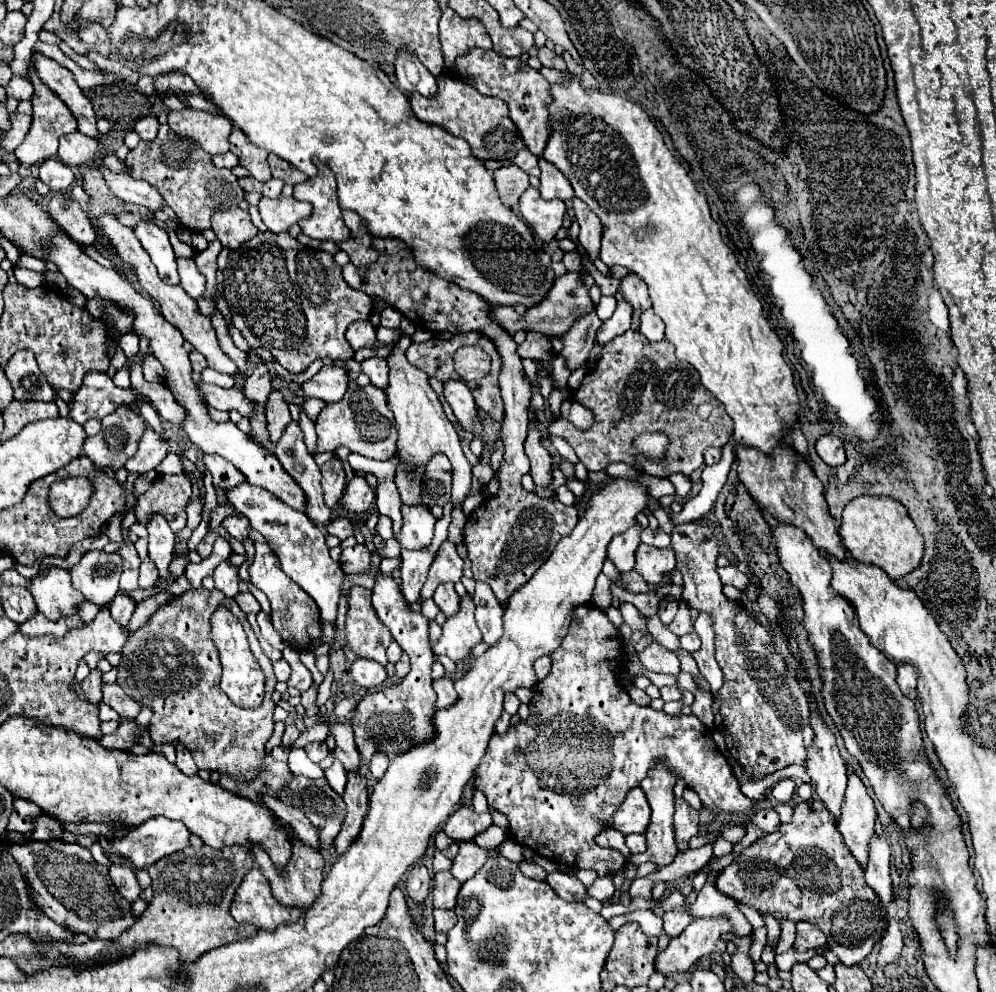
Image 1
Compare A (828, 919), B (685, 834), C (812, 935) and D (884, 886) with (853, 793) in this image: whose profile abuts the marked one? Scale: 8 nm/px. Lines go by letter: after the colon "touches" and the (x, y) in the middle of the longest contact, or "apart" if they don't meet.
A: touches (847, 846)
B: apart
C: apart
D: touches (868, 844)

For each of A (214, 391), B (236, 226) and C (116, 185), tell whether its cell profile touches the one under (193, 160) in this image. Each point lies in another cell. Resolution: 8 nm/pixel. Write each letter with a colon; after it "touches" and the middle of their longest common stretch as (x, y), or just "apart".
A: apart
B: touches (219, 210)
C: touches (148, 184)

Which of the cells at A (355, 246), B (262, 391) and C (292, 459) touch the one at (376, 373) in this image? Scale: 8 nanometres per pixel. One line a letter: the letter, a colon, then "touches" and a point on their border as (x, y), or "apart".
A: apart
B: apart
C: apart

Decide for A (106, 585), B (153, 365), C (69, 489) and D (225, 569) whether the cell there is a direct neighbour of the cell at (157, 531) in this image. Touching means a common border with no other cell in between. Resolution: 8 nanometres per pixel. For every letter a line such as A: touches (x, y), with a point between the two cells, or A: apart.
A: apart
B: apart
C: apart
D: apart

